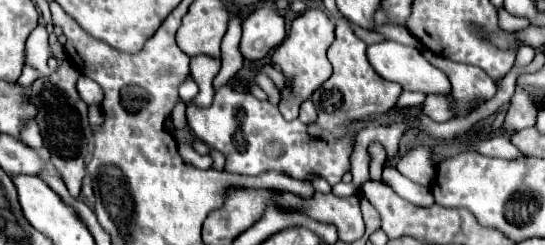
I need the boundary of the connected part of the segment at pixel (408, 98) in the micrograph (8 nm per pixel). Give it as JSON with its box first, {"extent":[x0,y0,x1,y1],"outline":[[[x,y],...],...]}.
{"extent":[396,91,424,111],"outline":[[[402,91],[402,95],[398,97],[398,103],[396,103],[396,111],[406,111],[412,107],[418,107],[422,101],[424,101],[424,95]]]}

